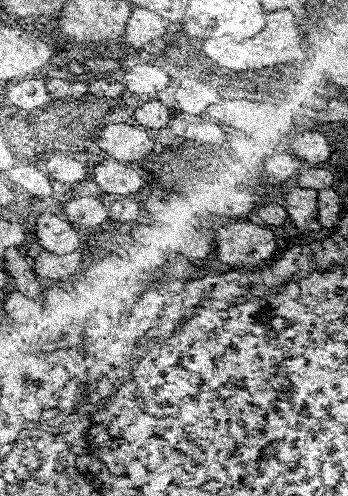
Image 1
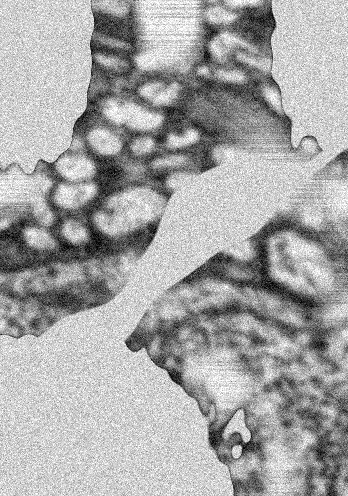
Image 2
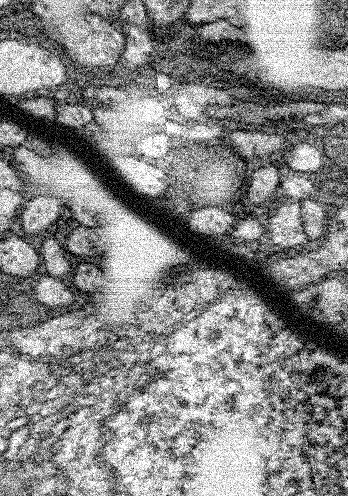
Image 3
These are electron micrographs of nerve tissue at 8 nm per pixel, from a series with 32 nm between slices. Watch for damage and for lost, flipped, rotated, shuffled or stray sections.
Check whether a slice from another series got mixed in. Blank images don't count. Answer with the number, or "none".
none

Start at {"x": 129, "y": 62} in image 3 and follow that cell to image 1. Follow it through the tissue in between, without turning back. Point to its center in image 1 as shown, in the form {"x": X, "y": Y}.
{"x": 144, "y": 25}

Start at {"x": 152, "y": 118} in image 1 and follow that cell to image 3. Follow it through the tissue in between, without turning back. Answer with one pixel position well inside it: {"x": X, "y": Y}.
{"x": 157, "y": 146}

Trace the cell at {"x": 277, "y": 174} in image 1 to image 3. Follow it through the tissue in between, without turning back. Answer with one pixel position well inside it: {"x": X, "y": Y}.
{"x": 265, "y": 184}

